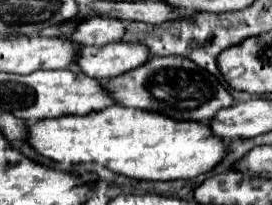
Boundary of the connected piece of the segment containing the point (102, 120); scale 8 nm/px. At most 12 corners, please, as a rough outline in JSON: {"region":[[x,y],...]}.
{"region":[[123,105],[41,119],[25,141],[57,163],[193,179],[227,155],[207,123]]}

